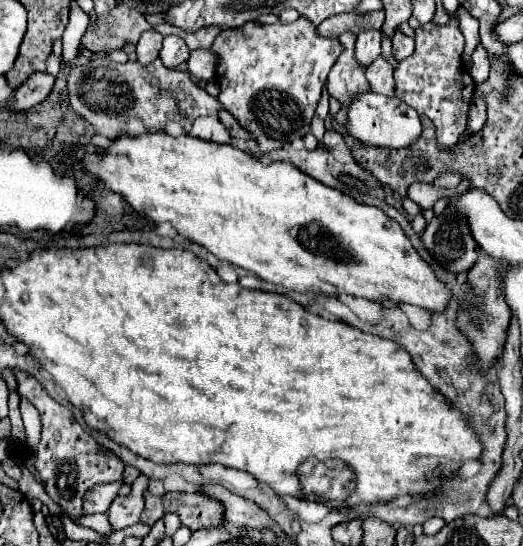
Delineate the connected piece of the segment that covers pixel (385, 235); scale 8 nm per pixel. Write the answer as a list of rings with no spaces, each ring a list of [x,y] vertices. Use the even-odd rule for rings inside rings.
[[[145,132],[145,134],[139,134],[139,136],[129,136],[129,134],[123,134],[123,136],[117,136],[111,146],[103,152],[97,152],[97,154],[85,154],[85,170],[91,172],[99,182],[103,182],[109,190],[121,194],[137,212],[145,214],[149,220],[153,222],[169,222],[183,238],[191,240],[191,242],[197,242],[201,244],[203,248],[207,248],[213,256],[217,256],[219,260],[223,262],[229,262],[237,268],[243,268],[255,276],[259,276],[261,280],[265,282],[271,282],[271,284],[277,284],[277,286],[283,286],[287,290],[297,290],[297,292],[309,292],[309,294],[327,294],[327,296],[337,296],[337,294],[351,294],[351,296],[359,296],[359,298],[367,298],[367,300],[381,300],[383,296],[391,298],[395,304],[401,304],[401,302],[407,302],[407,304],[413,304],[413,306],[419,306],[423,310],[443,310],[449,302],[449,296],[451,292],[435,278],[433,270],[421,260],[421,256],[417,254],[417,250],[411,246],[409,238],[405,236],[405,232],[401,230],[401,226],[389,218],[383,210],[375,208],[375,206],[367,206],[367,204],[359,204],[355,202],[353,198],[345,196],[343,192],[339,190],[333,190],[333,188],[327,188],[325,184],[321,184],[319,180],[303,174],[297,166],[293,166],[291,162],[271,162],[271,164],[261,164],[259,160],[255,160],[251,154],[239,150],[239,148],[233,148],[229,144],[217,144],[217,142],[209,142],[209,140],[201,140],[201,138],[193,138],[193,136],[179,136],[179,138],[173,138],[169,136],[167,132]]]

